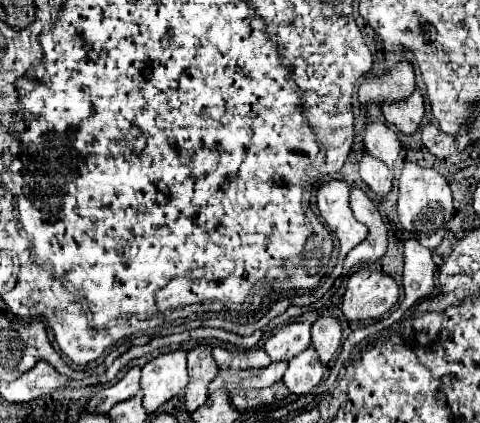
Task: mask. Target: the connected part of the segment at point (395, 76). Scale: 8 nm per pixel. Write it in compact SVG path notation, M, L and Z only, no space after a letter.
M401 61L395 69L389 69L379 79L365 81L359 89L361 105L383 105L385 101L397 101L409 97L417 89L413 67L407 61Z

